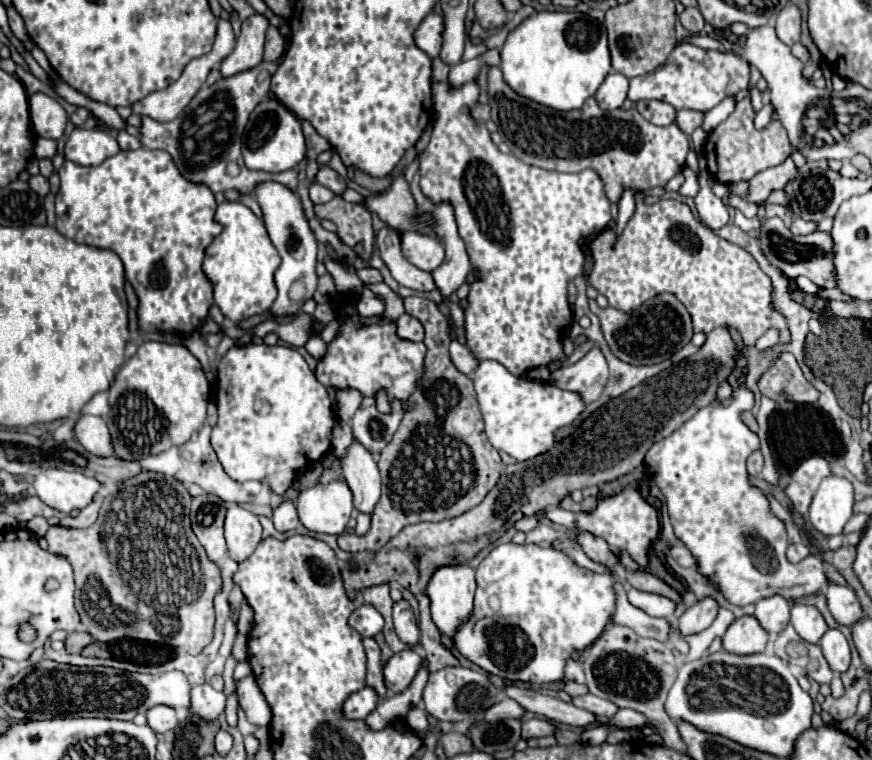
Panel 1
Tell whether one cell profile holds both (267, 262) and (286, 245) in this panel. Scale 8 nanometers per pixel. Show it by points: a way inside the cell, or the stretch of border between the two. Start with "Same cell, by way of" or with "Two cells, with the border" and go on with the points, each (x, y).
Two cells, with the border (274, 301), (278, 296), (274, 275), (277, 268), (281, 265), (281, 257), (269, 238), (269, 233), (263, 219)

